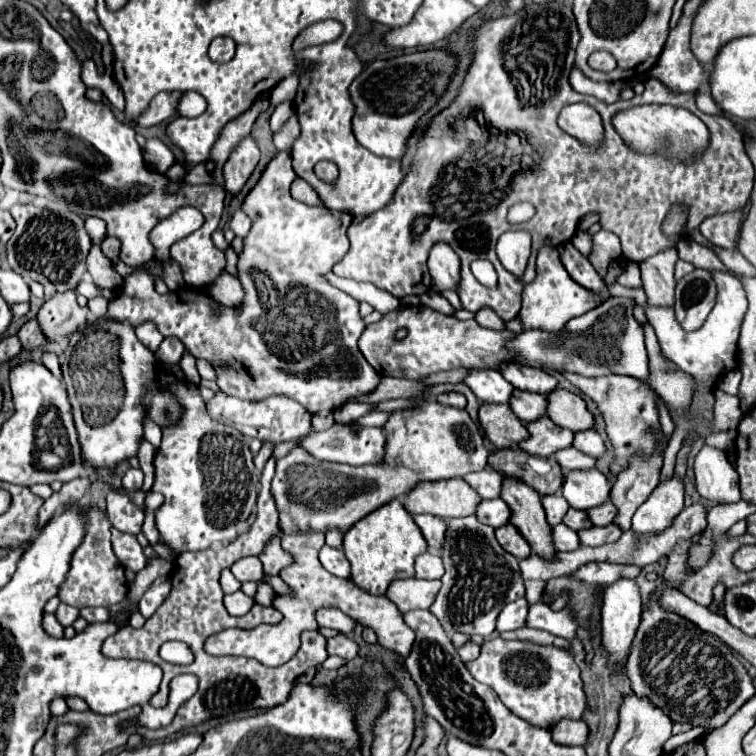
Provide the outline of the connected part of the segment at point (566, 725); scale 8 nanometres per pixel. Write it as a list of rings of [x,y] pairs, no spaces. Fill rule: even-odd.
[[[564,718],[550,728],[550,734],[552,734],[554,742],[558,742],[562,746],[584,746],[586,738],[588,738],[588,726],[582,718],[580,720]]]

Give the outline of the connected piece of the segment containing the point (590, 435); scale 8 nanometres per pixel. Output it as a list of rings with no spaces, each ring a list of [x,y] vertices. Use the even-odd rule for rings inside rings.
[[[596,430],[578,432],[574,438],[574,448],[578,448],[580,452],[584,452],[588,456],[594,456],[594,458],[600,458],[606,452],[604,440],[600,438],[600,434]]]

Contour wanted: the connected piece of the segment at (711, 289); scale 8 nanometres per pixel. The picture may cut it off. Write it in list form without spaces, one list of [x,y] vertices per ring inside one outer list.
[[[694,270],[676,284],[676,318],[684,330],[696,330],[716,304],[716,284],[708,270]]]

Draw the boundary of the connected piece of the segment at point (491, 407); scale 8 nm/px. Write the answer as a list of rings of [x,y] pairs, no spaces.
[[[482,404],[478,418],[490,442],[500,450],[516,448],[522,440],[530,438],[524,422],[514,416],[508,404]]]

